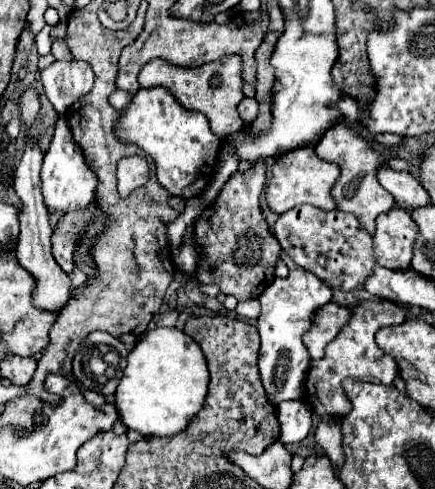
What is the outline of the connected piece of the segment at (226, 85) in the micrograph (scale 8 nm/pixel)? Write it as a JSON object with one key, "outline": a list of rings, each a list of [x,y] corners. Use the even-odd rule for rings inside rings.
{"outline":[[[228,55],[226,63],[212,61],[212,63],[204,63],[200,67],[180,67],[180,65],[170,65],[164,59],[152,59],[142,67],[138,81],[144,89],[150,89],[154,85],[162,85],[162,87],[170,89],[182,107],[204,113],[210,121],[210,127],[220,137],[228,135],[228,131],[234,133],[234,131],[244,129],[242,119],[238,117],[238,111],[236,111],[238,103],[244,99],[242,59],[238,55]]]}

